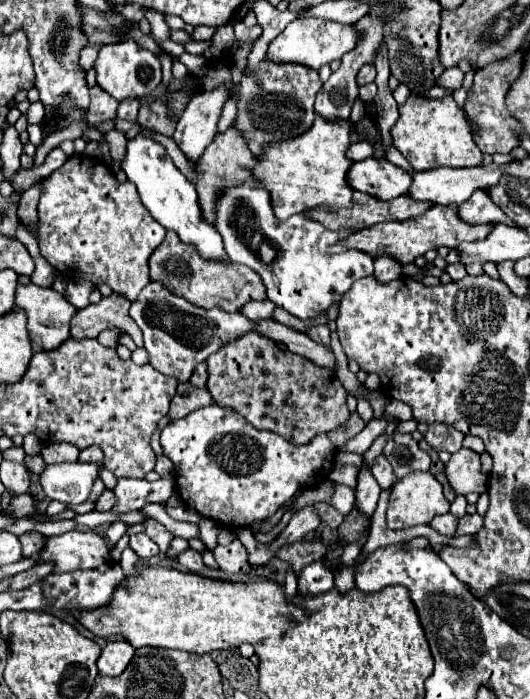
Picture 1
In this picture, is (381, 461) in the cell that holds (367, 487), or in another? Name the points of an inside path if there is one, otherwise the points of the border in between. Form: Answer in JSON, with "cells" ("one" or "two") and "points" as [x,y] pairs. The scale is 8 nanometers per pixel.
{"cells":"two","points":[[371,466],[371,470],[374,474],[375,480],[378,481],[380,487],[383,490]]}

